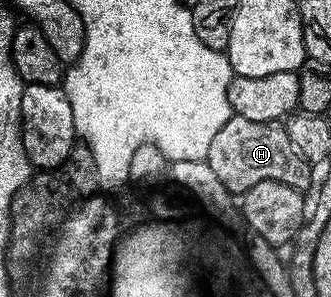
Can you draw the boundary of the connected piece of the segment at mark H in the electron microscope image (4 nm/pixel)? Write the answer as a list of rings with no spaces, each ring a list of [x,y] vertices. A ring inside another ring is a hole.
[[[235,116],[226,120],[226,124],[222,124],[222,129],[214,135],[206,160],[210,164],[210,168],[214,168],[218,180],[222,180],[222,184],[226,184],[226,188],[236,196],[243,196],[247,190],[254,188],[254,184],[258,184],[262,180],[278,180],[282,184],[290,184],[294,188],[298,188],[301,192],[307,191],[307,186],[312,182],[313,167],[294,148],[287,129],[275,122],[255,122]]]

